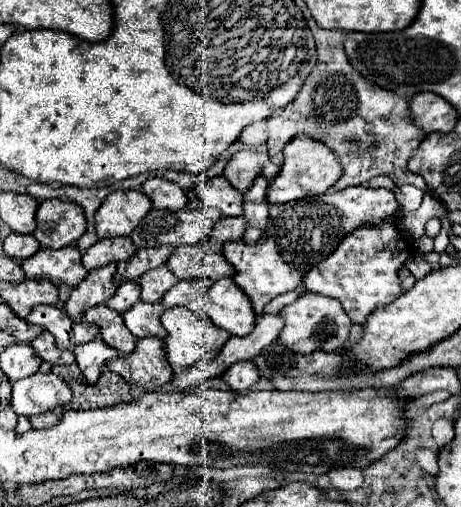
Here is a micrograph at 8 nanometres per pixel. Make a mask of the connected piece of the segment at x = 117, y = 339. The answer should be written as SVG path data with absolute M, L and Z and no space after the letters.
M107 304L89 308L85 312L85 320L97 324L101 328L101 338L121 354L129 354L135 348L137 338L127 330L121 314L111 310Z

